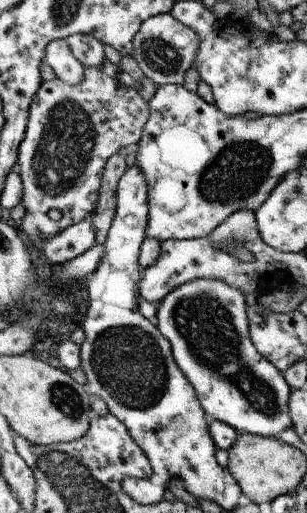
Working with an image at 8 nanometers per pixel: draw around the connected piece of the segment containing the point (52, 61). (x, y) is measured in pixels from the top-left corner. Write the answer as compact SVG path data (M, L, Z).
M55 39L55 42L46 48L46 53L45 61L51 66L58 79L67 84L83 82L85 68L75 59L66 39Z

